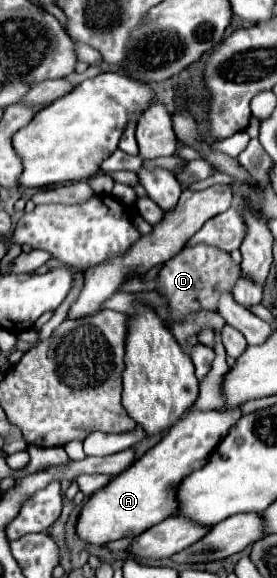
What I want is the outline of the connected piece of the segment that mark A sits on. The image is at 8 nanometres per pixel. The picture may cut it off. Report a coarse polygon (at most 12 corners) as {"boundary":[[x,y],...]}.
{"boundary":[[192,410],[86,502],[92,544],[134,536],[178,512],[242,412]]}

